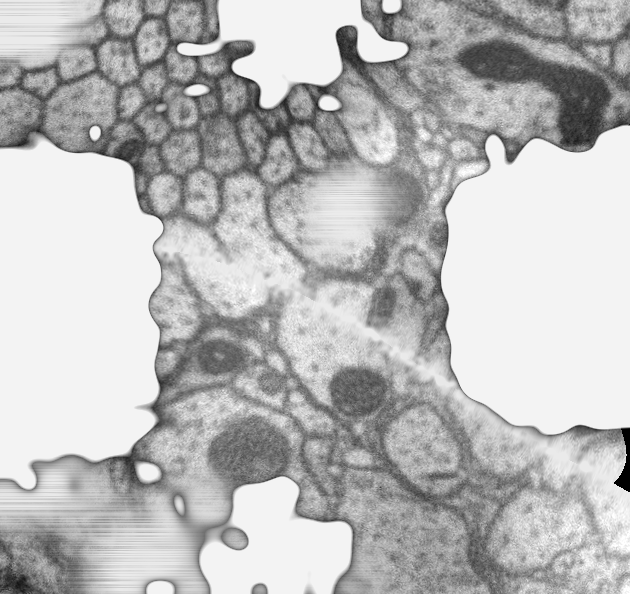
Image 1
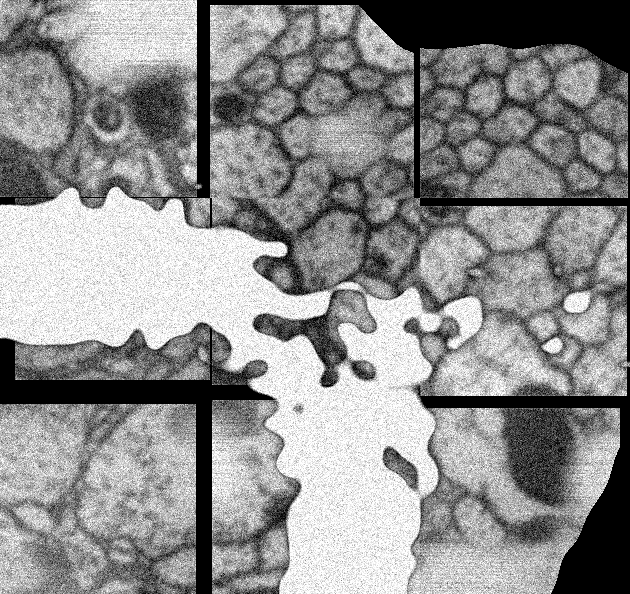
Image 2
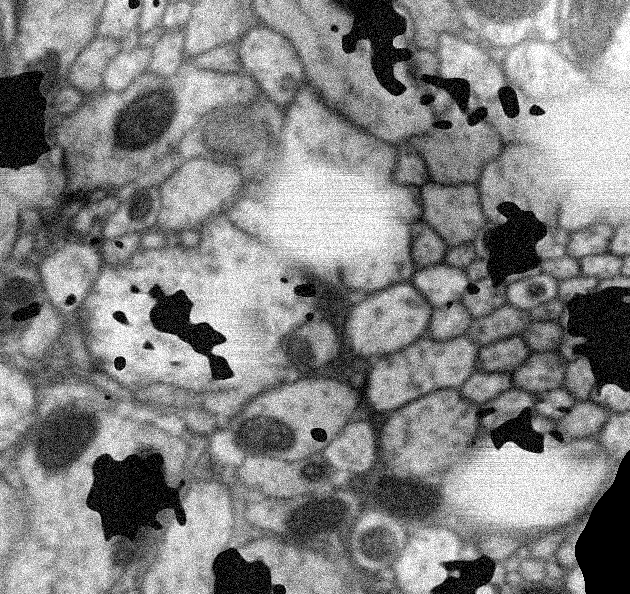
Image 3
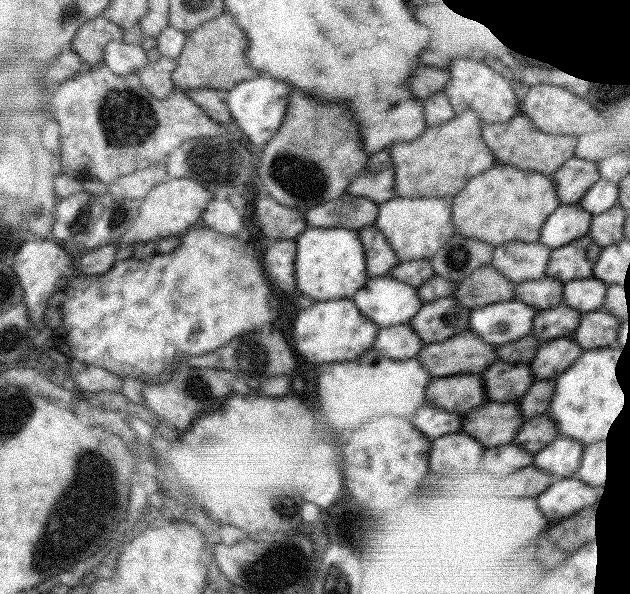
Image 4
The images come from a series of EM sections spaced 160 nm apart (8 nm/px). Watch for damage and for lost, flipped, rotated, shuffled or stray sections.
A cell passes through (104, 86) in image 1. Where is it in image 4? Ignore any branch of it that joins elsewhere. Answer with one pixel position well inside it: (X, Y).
(502, 204)

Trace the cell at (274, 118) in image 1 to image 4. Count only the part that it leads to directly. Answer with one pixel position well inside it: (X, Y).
(494, 425)

